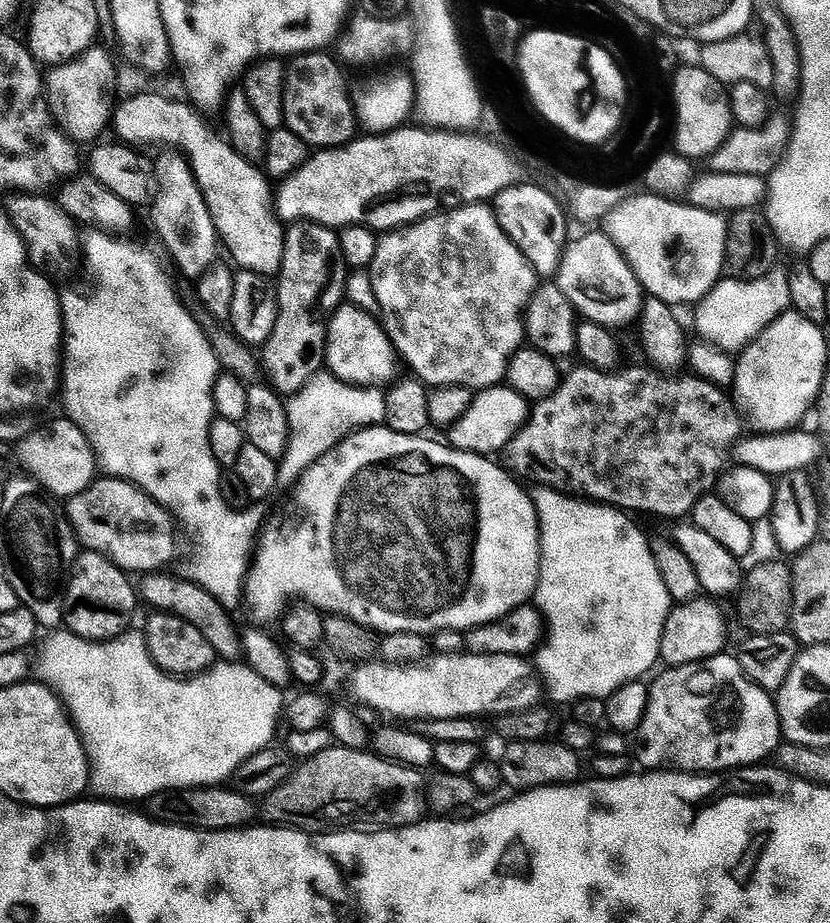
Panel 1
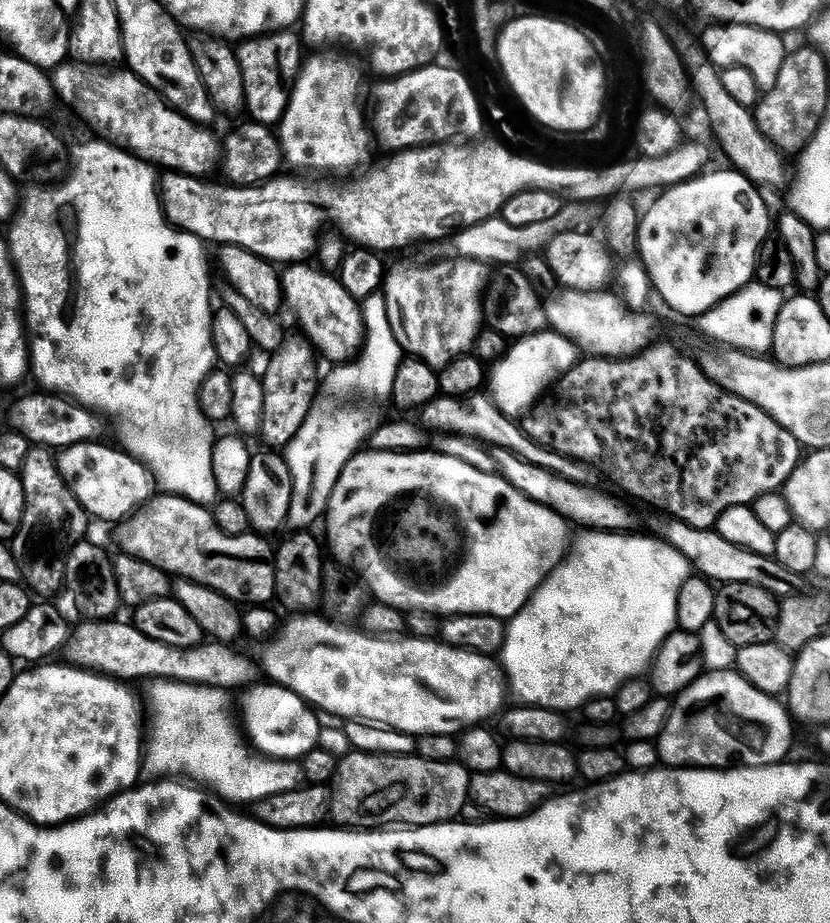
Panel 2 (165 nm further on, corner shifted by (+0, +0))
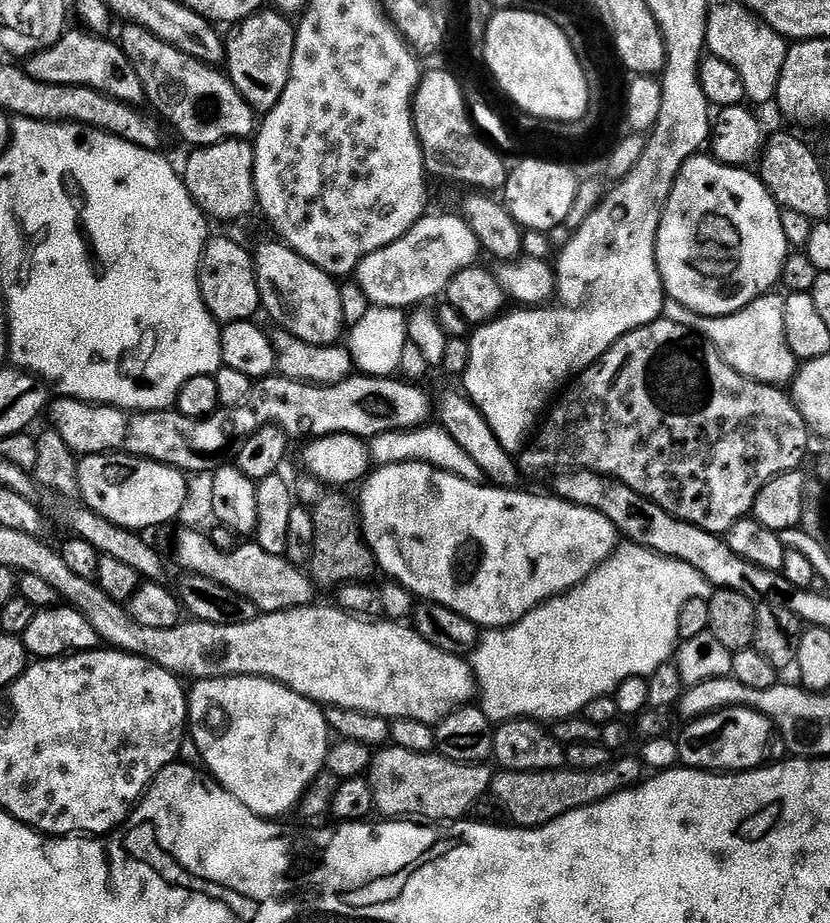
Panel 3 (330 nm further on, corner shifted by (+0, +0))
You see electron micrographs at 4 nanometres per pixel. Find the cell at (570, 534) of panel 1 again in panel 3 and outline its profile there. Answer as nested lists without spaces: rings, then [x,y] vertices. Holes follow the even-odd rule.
[[[624,542],[617,547],[611,558],[602,562],[592,573],[584,579],[578,586],[574,586],[570,591],[562,593],[561,596],[554,596],[544,604],[539,604],[530,614],[523,616],[518,623],[512,624],[509,628],[499,630],[488,630],[481,635],[479,644],[470,653],[470,663],[472,672],[476,675],[476,687],[478,689],[478,707],[486,714],[486,718],[491,720],[493,725],[499,726],[505,720],[519,720],[521,718],[535,718],[540,722],[559,722],[575,717],[583,713],[584,707],[594,698],[615,693],[616,688],[626,678],[631,676],[651,676],[658,666],[669,663],[673,659],[678,648],[680,635],[678,634],[678,614],[682,614],[682,606],[690,602],[690,598],[702,598],[707,600],[712,595],[714,586],[694,566],[690,566],[681,560],[675,560],[669,556],[663,556],[657,552],[652,552],[644,548],[641,544]]]

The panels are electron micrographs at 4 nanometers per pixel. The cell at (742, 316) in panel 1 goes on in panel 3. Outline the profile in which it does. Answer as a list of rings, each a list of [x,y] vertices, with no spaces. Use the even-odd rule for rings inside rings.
[[[776,295],[759,296],[757,300],[729,316],[699,316],[698,313],[691,312],[686,306],[682,306],[677,300],[668,300],[664,306],[663,315],[669,320],[699,332],[713,348],[720,351],[720,356],[725,362],[734,370],[738,370],[738,374],[757,380],[759,384],[784,386],[796,375],[798,361],[786,340],[785,297]]]

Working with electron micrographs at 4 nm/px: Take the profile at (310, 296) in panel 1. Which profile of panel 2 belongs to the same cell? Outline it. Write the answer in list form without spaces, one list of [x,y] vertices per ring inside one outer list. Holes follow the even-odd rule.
[[[289,335],[280,343],[280,348],[271,353],[268,369],[262,372],[266,406],[264,407],[264,426],[262,437],[269,449],[284,450],[288,443],[302,430],[313,404],[318,399],[322,384],[316,381],[316,360],[318,353],[311,340],[303,335]]]

